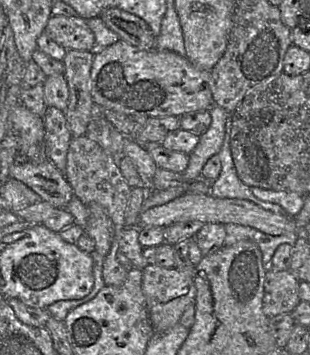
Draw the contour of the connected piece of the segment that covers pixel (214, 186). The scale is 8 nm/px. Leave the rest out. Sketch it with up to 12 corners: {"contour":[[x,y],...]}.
{"contour":[[225,132],[219,152],[221,172],[210,183],[217,198],[249,200],[274,214],[287,215],[281,206],[255,197],[239,179]]}

